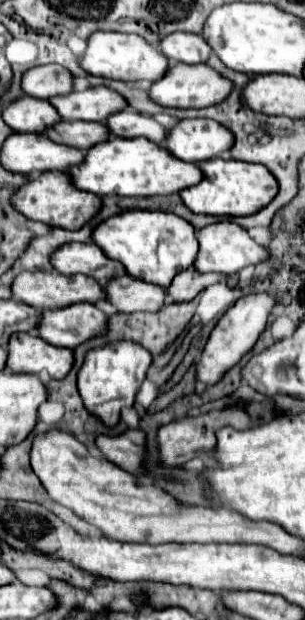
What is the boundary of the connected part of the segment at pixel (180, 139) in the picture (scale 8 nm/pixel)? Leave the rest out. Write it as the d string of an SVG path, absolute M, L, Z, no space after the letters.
M182 119L166 131L166 141L162 145L172 157L198 163L228 151L232 143L234 137L230 131L212 119Z

